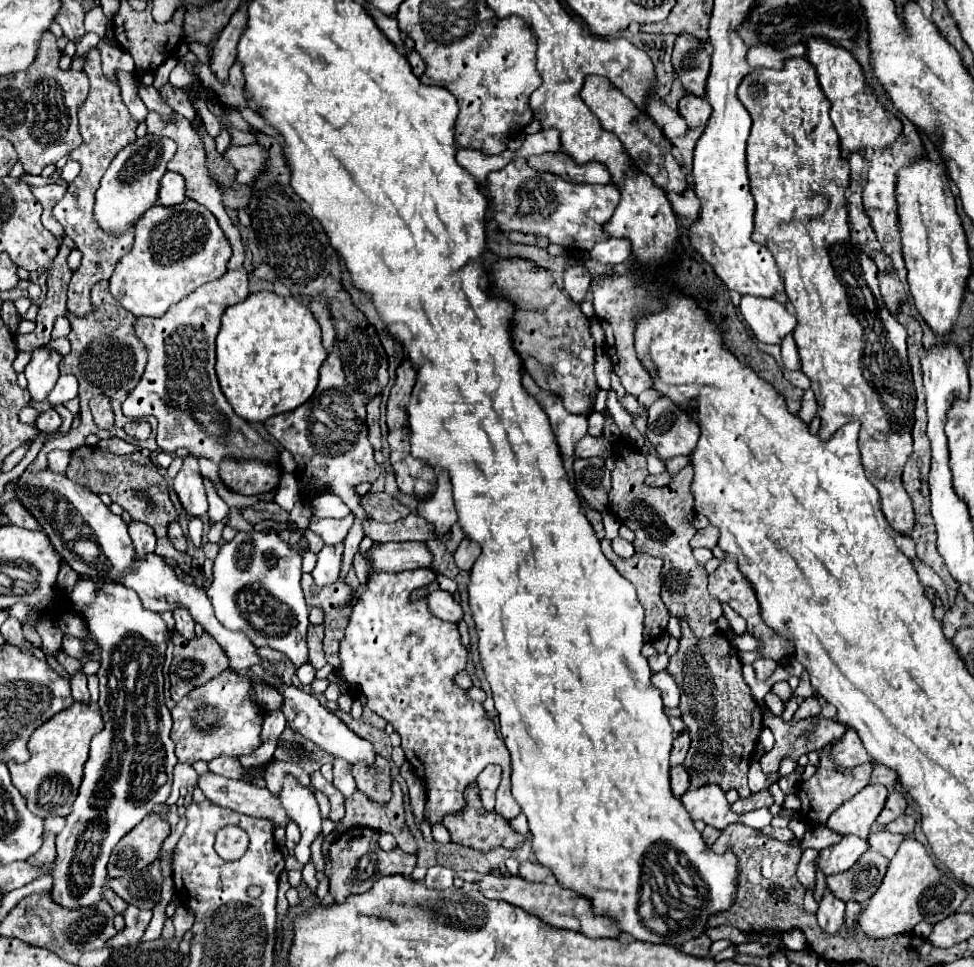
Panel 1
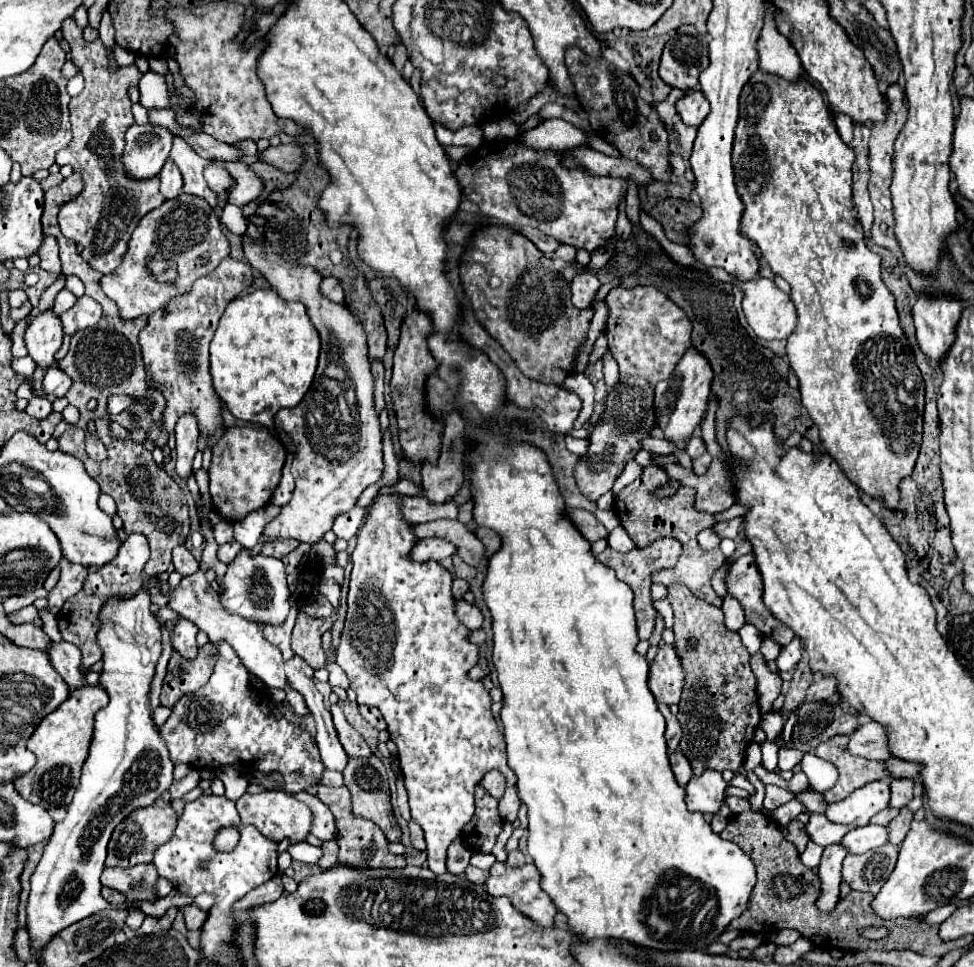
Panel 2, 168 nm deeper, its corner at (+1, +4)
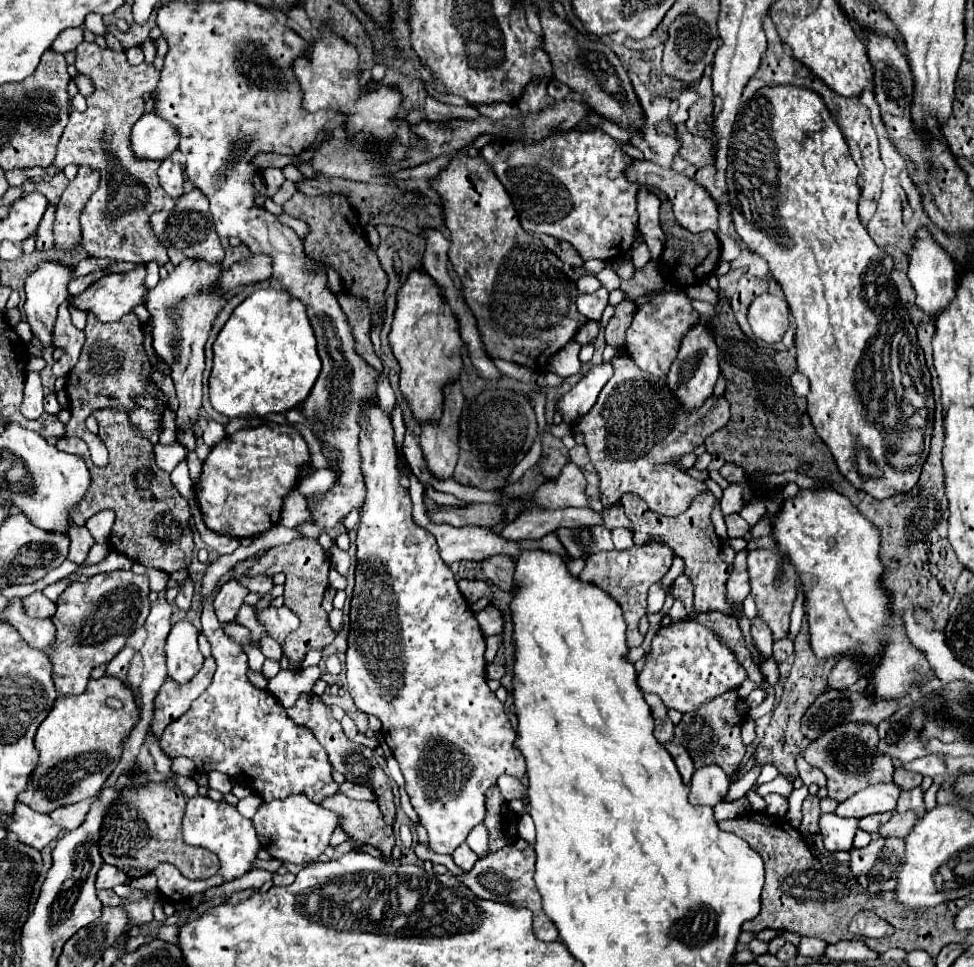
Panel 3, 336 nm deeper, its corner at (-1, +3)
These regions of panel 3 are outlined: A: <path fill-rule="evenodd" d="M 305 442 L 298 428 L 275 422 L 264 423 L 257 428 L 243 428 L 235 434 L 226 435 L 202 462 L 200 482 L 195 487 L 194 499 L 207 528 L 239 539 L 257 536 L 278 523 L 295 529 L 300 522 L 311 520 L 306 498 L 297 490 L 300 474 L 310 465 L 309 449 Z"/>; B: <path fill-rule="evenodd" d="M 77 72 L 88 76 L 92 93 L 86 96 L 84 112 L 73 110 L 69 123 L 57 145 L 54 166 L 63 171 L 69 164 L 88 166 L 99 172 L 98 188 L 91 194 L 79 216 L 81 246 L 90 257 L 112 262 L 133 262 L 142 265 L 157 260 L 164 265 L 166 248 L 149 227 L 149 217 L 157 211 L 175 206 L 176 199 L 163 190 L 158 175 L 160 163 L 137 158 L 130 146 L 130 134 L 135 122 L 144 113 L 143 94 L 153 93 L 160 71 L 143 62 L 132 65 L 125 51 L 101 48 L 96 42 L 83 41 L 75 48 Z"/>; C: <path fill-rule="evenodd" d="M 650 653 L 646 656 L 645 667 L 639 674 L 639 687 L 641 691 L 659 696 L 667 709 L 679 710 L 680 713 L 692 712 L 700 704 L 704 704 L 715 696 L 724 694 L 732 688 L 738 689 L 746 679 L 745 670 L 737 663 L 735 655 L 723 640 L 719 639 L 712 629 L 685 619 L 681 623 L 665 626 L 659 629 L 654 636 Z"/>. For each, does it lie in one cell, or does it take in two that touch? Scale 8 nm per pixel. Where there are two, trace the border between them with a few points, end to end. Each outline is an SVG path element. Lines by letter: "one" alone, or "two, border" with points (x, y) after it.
A: two, border (297, 485), (283, 498), (279, 512), (280, 522)
B: one
C: one

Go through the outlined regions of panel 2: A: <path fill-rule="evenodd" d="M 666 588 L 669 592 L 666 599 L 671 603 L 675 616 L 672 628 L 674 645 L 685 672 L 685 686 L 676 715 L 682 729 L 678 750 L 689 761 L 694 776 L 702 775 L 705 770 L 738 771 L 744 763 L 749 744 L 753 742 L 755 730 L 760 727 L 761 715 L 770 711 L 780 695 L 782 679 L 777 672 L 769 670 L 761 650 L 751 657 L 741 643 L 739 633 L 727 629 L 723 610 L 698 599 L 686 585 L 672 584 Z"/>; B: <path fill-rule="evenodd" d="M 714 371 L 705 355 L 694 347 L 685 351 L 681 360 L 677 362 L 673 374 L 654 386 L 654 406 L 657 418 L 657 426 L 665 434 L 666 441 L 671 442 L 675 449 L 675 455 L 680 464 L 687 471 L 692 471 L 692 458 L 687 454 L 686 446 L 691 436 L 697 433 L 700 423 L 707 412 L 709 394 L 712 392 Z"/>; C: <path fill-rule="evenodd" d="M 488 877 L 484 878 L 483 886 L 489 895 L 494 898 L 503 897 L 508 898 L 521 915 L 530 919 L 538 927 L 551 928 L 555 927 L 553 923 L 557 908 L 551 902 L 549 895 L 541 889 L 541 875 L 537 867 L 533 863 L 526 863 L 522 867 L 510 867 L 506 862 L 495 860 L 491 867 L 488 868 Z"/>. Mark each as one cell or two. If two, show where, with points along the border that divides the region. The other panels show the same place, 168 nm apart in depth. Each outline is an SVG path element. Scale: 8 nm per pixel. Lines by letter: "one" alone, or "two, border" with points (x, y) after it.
A: two, border (751, 657), (749, 665), (756, 681), (757, 702), (762, 713)
B: one
C: one

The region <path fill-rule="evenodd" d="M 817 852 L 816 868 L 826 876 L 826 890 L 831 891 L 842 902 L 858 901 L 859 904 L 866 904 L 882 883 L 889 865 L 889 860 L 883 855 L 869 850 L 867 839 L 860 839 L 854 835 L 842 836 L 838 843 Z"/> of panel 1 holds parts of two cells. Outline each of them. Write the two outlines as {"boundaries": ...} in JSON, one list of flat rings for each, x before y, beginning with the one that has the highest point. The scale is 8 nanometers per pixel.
{"boundaries":[[[854,835,842,836,842,840,818,852,818,868,826,877,848,871,869,850,867,839]],[[867,850,848,871,826,877,826,890,842,902,866,904,882,883,888,865,883,855]]]}

